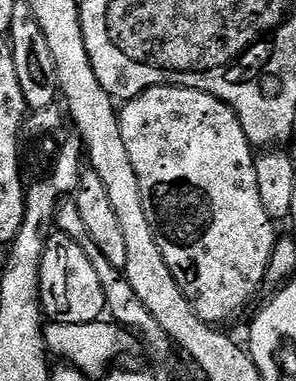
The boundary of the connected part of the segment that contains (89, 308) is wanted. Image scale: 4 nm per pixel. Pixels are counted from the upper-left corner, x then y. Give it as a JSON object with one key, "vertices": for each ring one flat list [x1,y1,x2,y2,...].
{"vertices":[[61,231,48,236,39,275,39,302,51,322,93,322,104,315,105,294,93,265,81,246]]}

